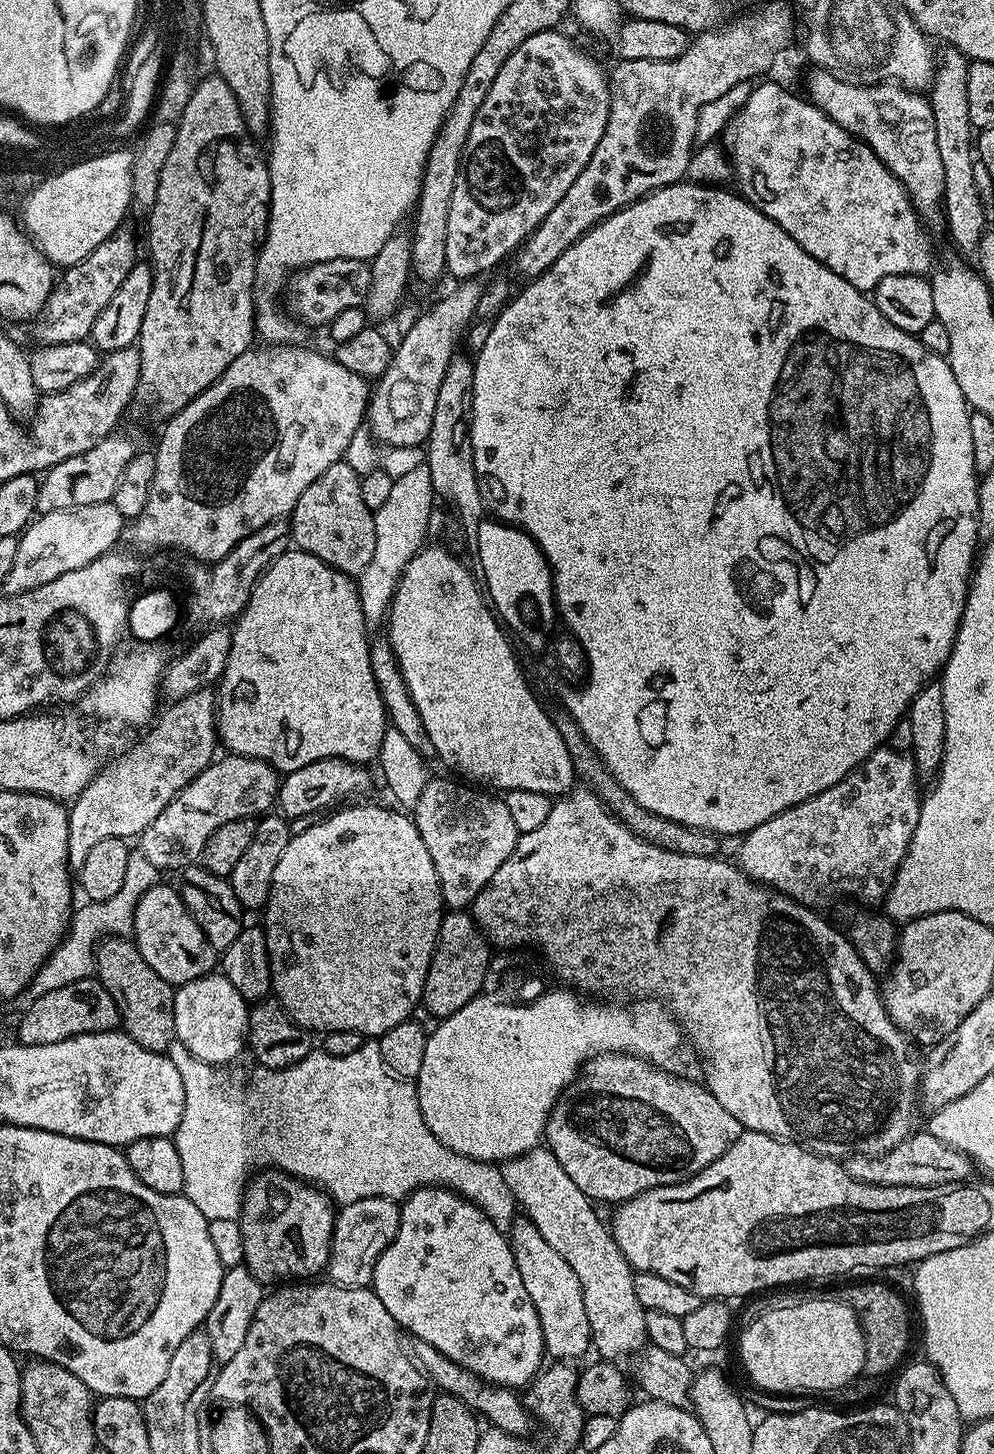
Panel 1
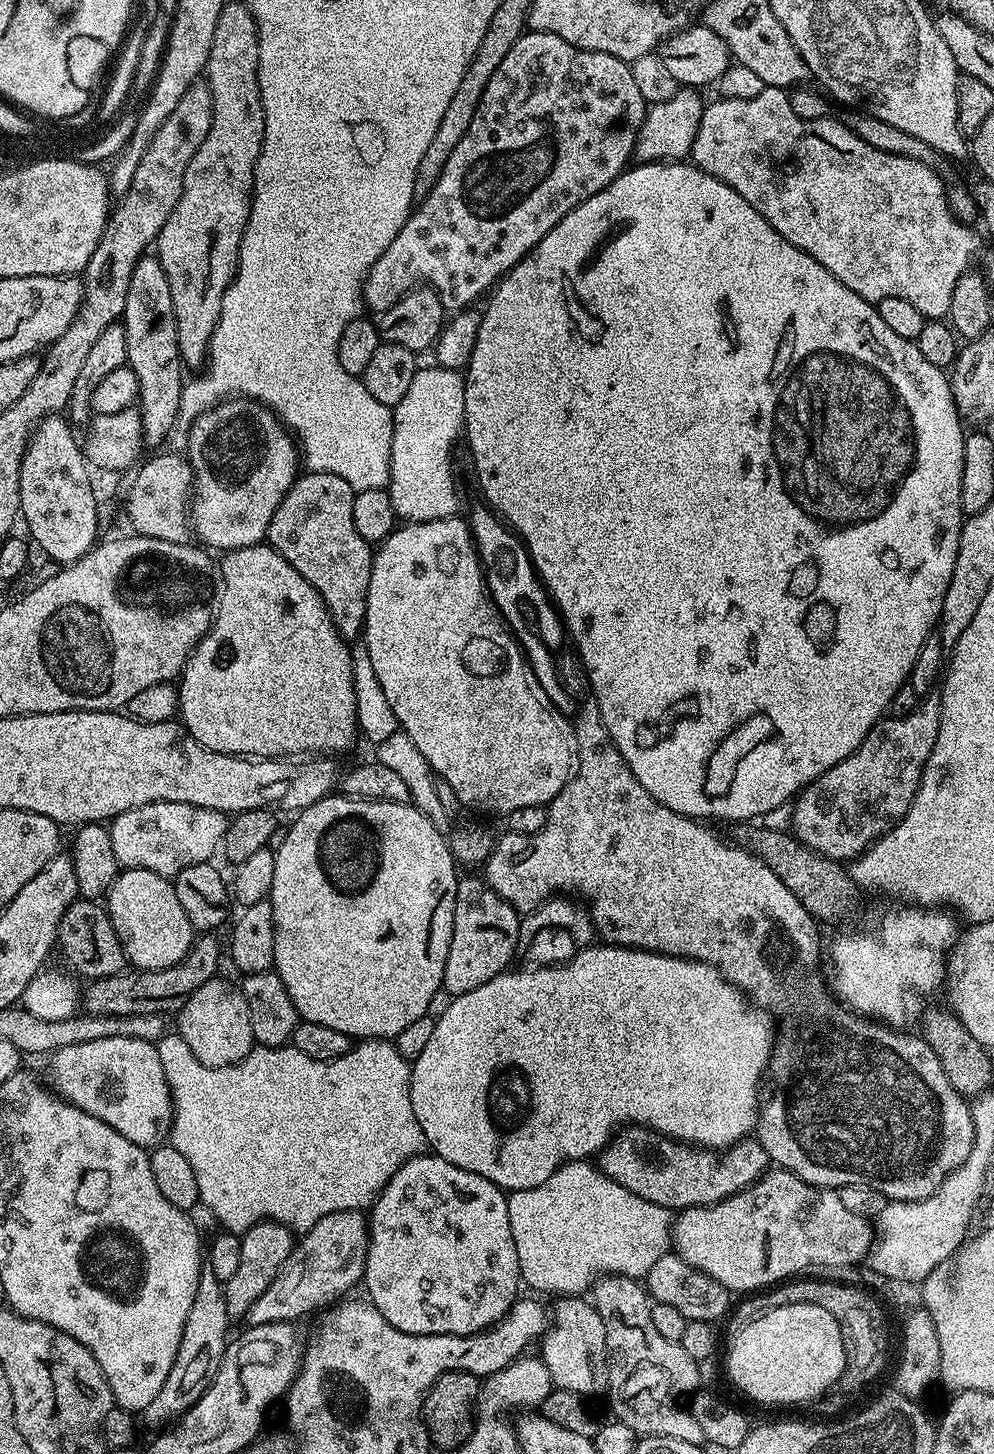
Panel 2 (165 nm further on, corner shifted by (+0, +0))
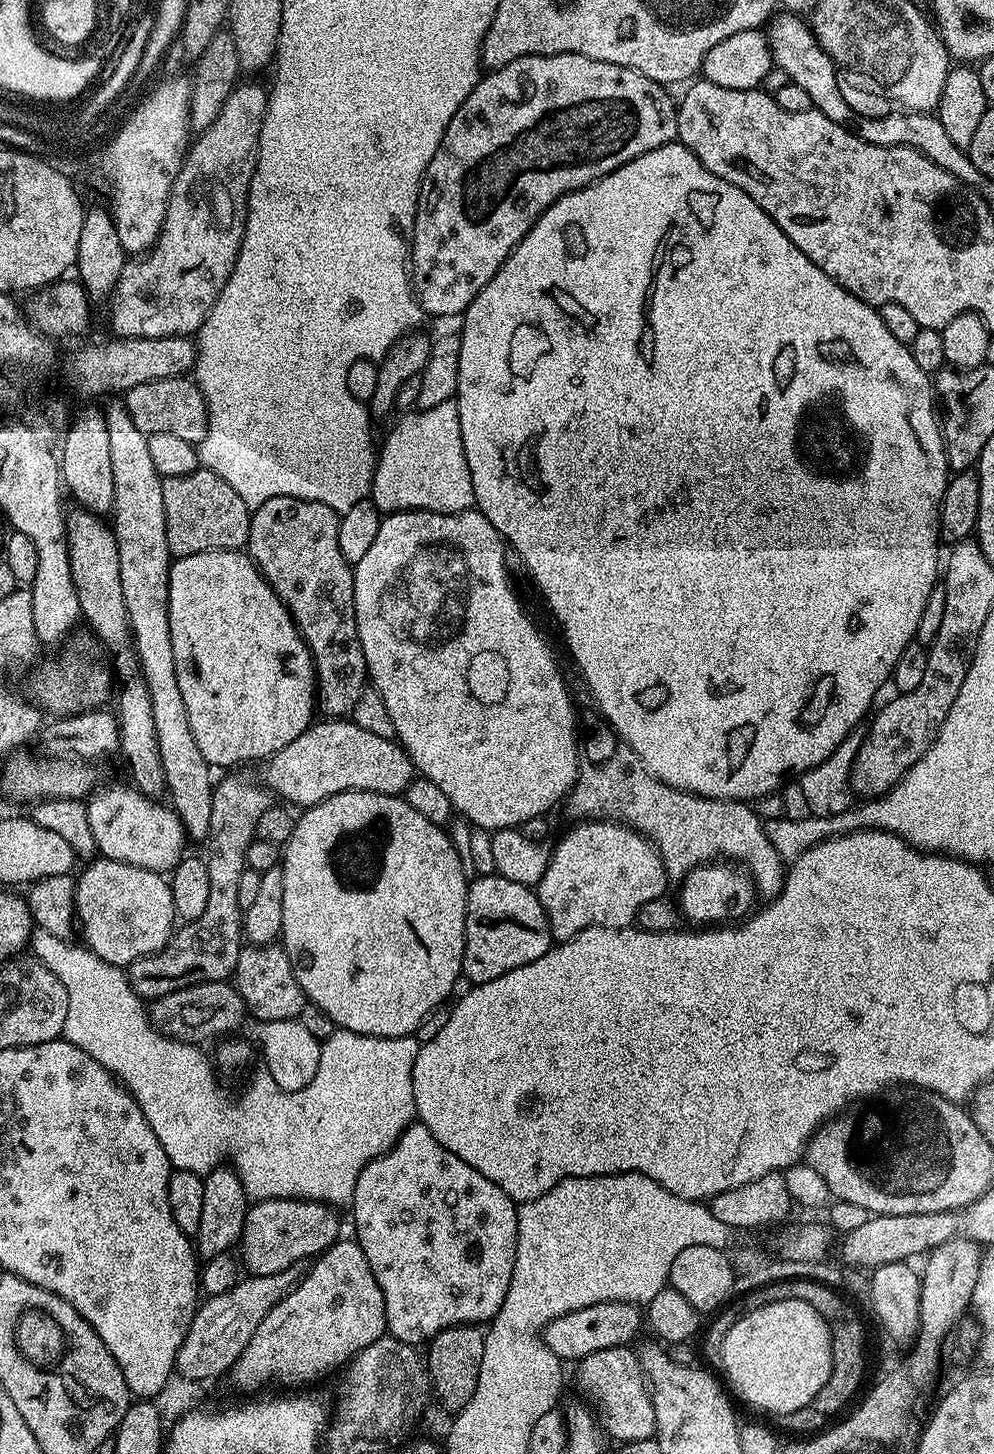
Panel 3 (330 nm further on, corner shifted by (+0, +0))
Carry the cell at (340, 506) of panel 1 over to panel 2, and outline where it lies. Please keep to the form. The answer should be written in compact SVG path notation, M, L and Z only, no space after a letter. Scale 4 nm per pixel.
M305 471L303 474L297 475L296 481L293 482L288 493L282 498L278 508L274 510L274 516L270 518L270 526L268 527L268 534L266 537L267 543L271 544L274 551L278 554L282 554L282 558L286 558L286 562L290 562L290 566L294 566L294 570L298 570L298 574L302 574L302 578L306 578L306 582L310 582L310 586L314 586L314 590L318 590L318 594L322 598L322 602L326 606L326 610L330 614L334 626L338 629L341 636L349 642L355 641L364 630L366 598L370 590L370 574L372 573L372 557L374 555L373 545L368 544L366 538L362 538L362 534L358 534L358 530L354 530L355 497L356 493L352 491L350 482L346 482L346 478L338 478L338 474Z

